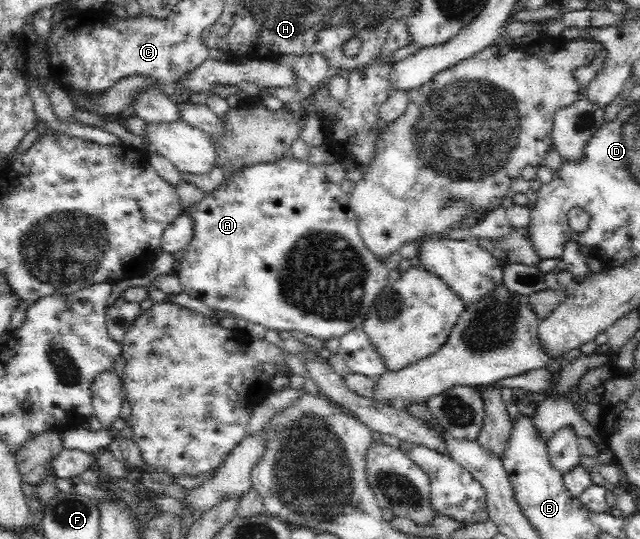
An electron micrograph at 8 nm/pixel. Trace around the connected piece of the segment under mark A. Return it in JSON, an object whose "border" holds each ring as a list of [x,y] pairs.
{"border":[[[290,155],[273,163],[257,163],[249,167],[236,170],[229,181],[221,181],[213,193],[204,193],[202,201],[185,207],[185,214],[193,222],[193,237],[190,244],[185,245],[183,251],[177,256],[175,273],[180,278],[183,291],[200,299],[214,310],[227,311],[239,315],[251,323],[263,325],[268,330],[277,331],[301,331],[303,335],[313,335],[317,339],[327,341],[336,337],[339,339],[352,329],[361,328],[369,308],[375,301],[378,293],[389,284],[389,269],[364,244],[359,233],[356,215],[349,205],[350,195],[340,189],[340,184],[331,183],[323,170],[323,167],[311,165],[305,160],[296,160]]]}

